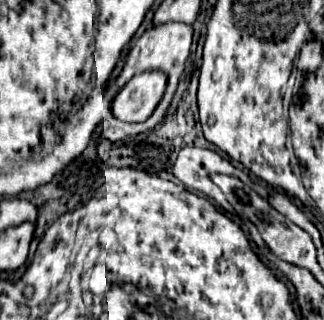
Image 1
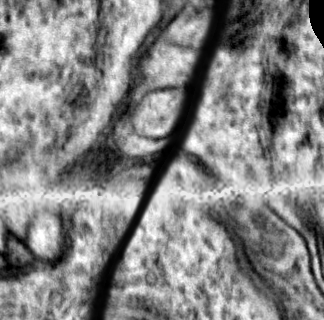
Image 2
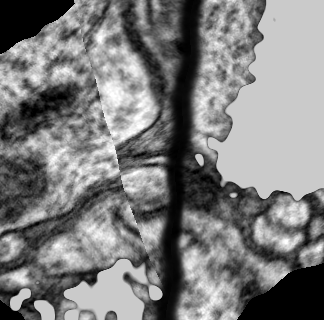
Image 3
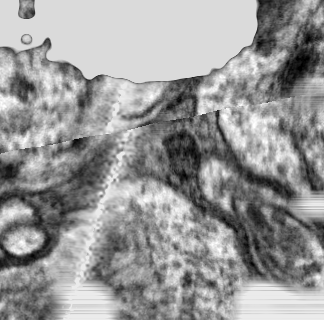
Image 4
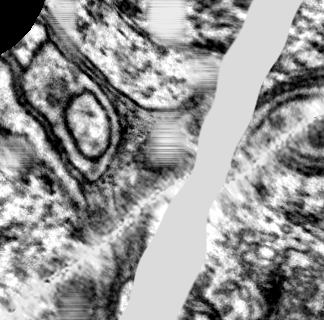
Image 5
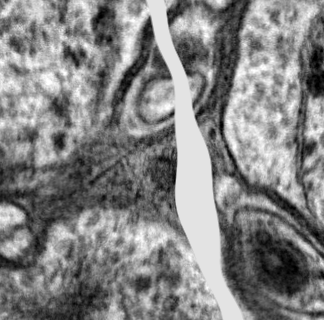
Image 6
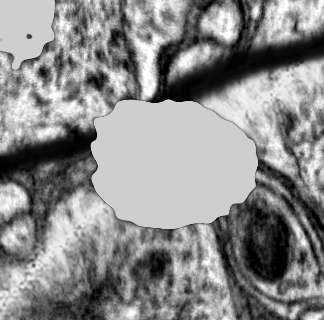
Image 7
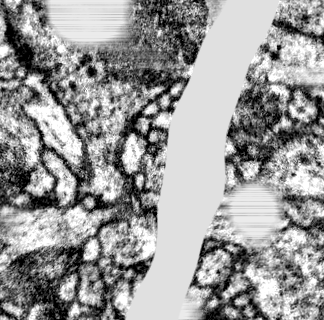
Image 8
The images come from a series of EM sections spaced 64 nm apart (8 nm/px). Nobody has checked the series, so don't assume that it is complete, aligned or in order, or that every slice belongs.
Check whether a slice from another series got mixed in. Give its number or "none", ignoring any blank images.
8

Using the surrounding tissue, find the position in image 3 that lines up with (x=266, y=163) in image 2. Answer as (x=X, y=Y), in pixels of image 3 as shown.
(x=92, y=34)

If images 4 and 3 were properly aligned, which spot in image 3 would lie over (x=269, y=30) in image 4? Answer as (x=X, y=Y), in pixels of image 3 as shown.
(x=24, y=172)

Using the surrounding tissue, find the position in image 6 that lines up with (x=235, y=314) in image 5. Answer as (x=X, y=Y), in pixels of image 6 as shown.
(x=44, y=263)

